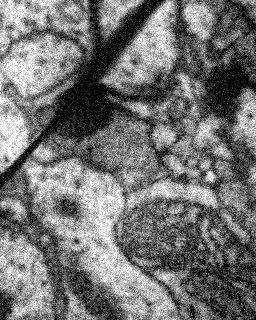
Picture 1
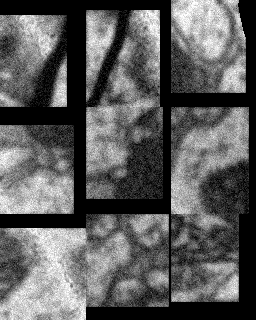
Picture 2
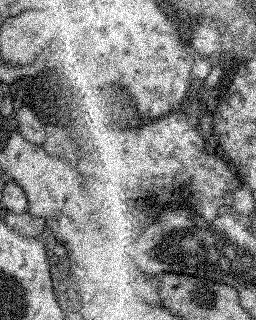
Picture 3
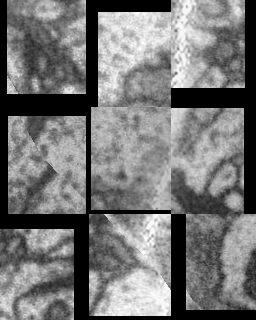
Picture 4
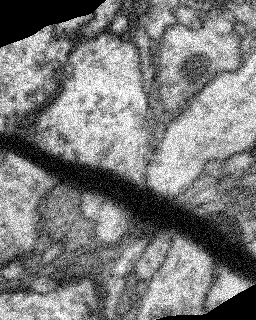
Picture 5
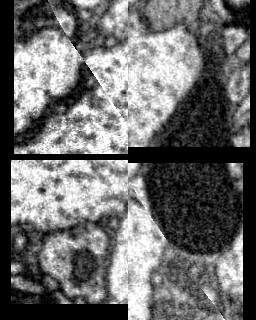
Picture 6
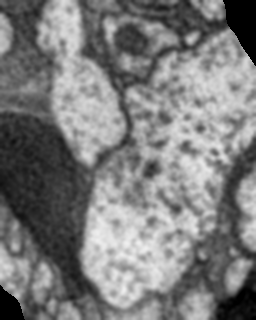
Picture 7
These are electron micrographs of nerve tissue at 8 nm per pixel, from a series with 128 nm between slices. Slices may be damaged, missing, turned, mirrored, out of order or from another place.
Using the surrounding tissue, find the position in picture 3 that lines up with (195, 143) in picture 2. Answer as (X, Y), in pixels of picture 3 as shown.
(35, 254)

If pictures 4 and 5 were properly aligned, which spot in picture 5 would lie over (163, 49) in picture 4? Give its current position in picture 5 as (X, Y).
(50, 217)

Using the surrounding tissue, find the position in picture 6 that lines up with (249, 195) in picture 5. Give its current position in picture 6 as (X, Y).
(190, 292)

